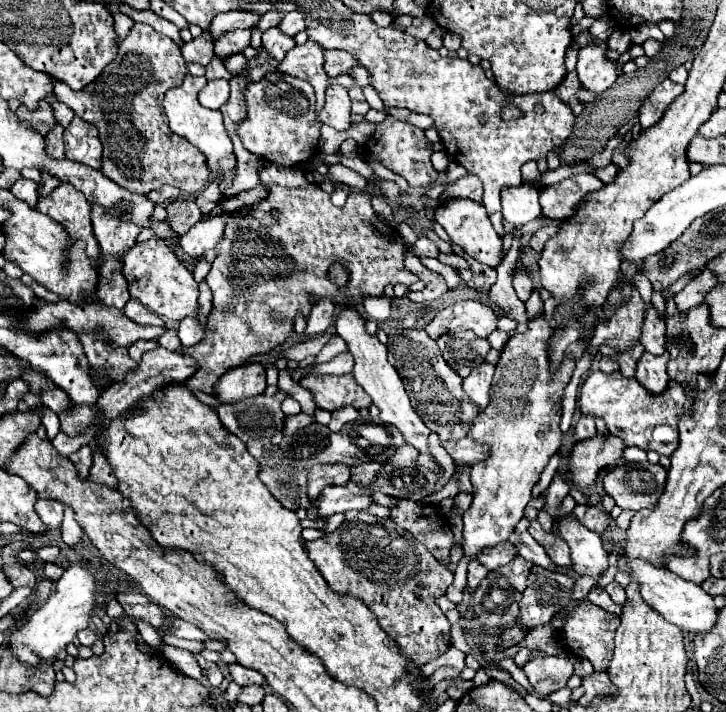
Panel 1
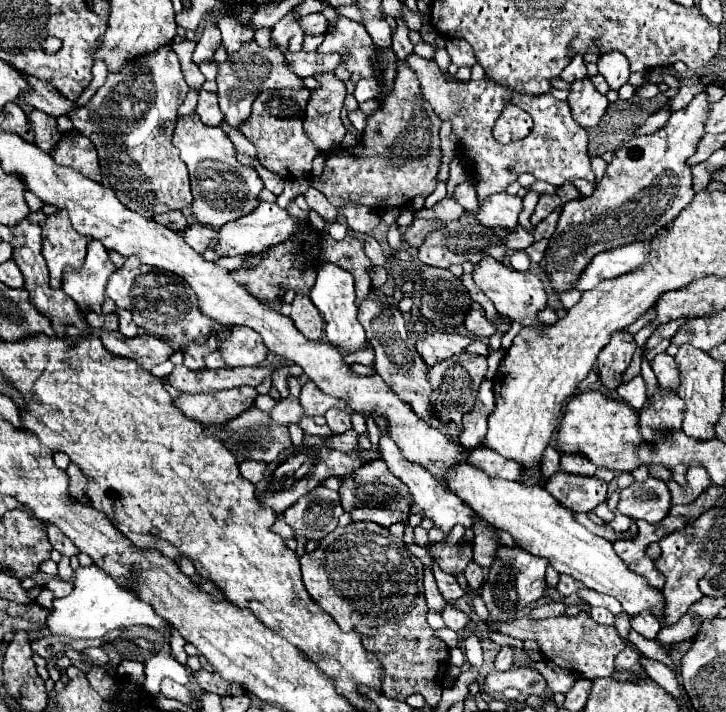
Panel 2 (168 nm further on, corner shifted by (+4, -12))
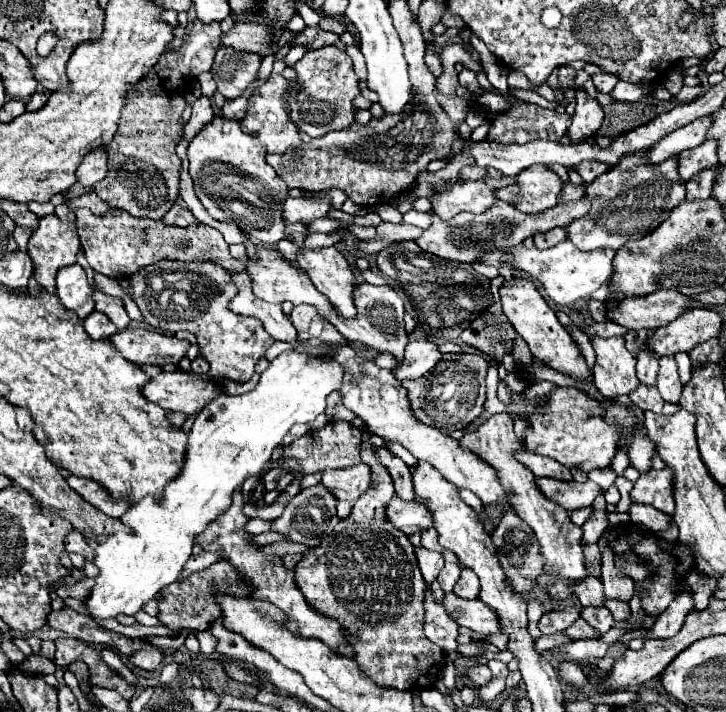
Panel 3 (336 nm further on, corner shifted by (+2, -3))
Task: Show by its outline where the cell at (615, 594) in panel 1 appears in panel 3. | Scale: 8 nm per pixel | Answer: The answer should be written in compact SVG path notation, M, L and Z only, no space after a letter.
M586 607L586 609L582 609L580 617L590 627L594 627L598 633L606 633L614 625L614 619L612 619L612 615L610 615L610 611L606 607Z

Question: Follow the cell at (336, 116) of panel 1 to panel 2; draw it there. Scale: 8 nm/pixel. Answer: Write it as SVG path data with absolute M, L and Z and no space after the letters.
M324 72L322 76L316 76L316 80L320 80L322 86L312 90L304 128L312 136L312 142L322 152L328 152L330 148L338 146L346 134L346 128L340 120L346 88L344 82L340 82L332 72Z

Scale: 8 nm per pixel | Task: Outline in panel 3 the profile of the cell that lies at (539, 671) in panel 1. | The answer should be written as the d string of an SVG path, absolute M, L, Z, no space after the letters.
M476 665L476 667L470 667L464 675L470 679L470 683L472 683L474 687L486 685L486 683L492 679L492 673L490 673L488 665Z

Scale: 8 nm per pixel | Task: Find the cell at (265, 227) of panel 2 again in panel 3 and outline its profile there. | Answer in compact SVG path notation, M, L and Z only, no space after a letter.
M288 197L284 203L284 221L294 223L294 221L304 221L304 223L312 223L314 219L326 217L332 209L332 203L328 199L294 199Z

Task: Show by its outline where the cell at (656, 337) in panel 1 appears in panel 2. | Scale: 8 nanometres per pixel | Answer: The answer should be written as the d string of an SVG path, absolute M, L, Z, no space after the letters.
M662 352L652 358L652 370L660 382L662 388L678 388L678 368L670 354Z

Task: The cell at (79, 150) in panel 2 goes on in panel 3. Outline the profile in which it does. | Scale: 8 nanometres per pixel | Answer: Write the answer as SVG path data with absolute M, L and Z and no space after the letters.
M106 149L92 151L84 157L78 167L78 183L80 185L96 185L106 177Z

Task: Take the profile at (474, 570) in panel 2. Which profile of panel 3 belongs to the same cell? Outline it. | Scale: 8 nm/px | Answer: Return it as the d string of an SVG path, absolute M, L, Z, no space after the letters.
M464 569L452 591L462 599L476 599L478 597L478 577L474 575L474 571Z

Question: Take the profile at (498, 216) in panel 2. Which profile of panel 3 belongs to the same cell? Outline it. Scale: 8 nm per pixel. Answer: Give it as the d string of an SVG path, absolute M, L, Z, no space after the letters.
M456 181L450 189L438 191L430 195L432 211L442 219L448 221L460 211L470 213L484 213L488 207L494 205L494 189L490 189L484 181Z

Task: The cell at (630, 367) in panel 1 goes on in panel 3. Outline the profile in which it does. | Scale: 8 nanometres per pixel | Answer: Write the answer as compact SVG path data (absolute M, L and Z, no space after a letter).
M638 387L638 391L630 393L630 399L634 405L638 405L642 411L654 411L658 415L674 415L680 405L670 405L666 403L656 387Z

